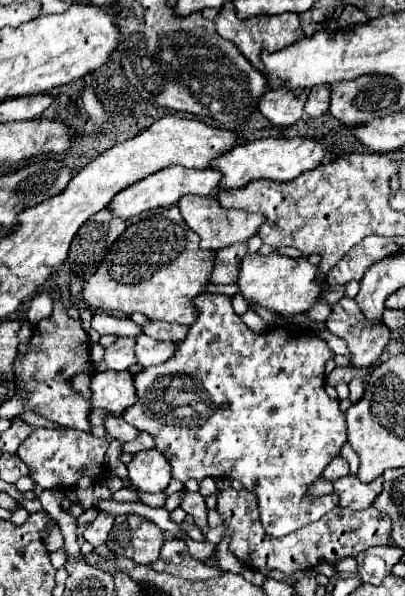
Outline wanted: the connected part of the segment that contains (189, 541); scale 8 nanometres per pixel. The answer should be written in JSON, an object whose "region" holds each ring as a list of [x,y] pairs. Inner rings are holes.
{"region":[[[180,531],[176,538],[182,539],[185,541],[185,543],[188,546],[188,551],[190,552],[190,555],[200,561],[207,560],[214,554],[216,546],[214,544],[211,544],[207,541],[205,542],[197,542],[194,541],[191,537],[189,537],[185,532]]]}

